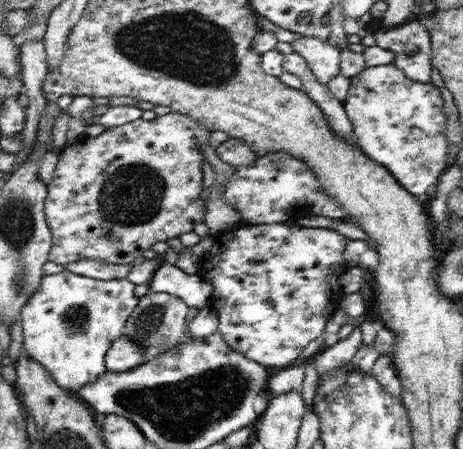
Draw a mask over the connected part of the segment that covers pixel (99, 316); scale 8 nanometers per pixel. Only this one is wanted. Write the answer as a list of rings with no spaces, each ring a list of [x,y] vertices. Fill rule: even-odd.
[[[66,269],[58,274],[47,275],[38,293],[22,309],[22,354],[40,364],[63,390],[79,397],[82,390],[95,384],[108,370],[105,364],[107,351],[117,337],[125,334],[128,318],[139,304],[134,287],[136,284],[129,278],[102,281]]]

